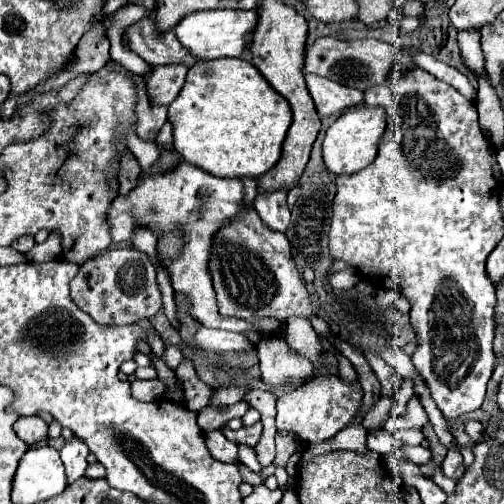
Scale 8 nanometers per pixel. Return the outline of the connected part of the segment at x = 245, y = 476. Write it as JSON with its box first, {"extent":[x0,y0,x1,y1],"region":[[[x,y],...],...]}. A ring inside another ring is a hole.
{"extent":[235,461,263,486],"region":[[[239,461],[235,462],[235,464],[238,466],[240,470],[243,482],[247,482],[252,486],[263,484],[263,480],[261,480],[259,474],[251,471],[249,468],[247,468],[244,464],[242,464]]]}

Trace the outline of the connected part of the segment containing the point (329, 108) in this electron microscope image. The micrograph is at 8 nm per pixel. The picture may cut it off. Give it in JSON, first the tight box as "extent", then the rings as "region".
{"extent":[305,74,363,116],"region":[[[305,74],[305,84],[319,116],[333,116],[349,106],[363,102],[363,92],[335,84],[319,74]]]}

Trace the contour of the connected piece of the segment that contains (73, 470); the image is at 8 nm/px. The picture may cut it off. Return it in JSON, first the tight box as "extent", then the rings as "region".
{"extent":[61,436,89,484],"region":[[[79,436],[69,438],[65,442],[65,446],[61,448],[61,460],[65,464],[69,484],[73,484],[77,478],[81,478],[85,474],[87,454],[89,454],[89,448],[87,448],[85,440],[81,440]]]}

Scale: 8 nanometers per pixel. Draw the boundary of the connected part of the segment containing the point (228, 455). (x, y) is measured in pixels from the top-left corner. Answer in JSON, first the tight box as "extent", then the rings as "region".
{"extent":[205,430,237,462],"region":[[[221,430],[205,432],[205,442],[207,442],[207,448],[209,448],[213,458],[217,458],[221,462],[235,462],[237,460],[237,446],[235,446],[235,442],[227,440]]]}

